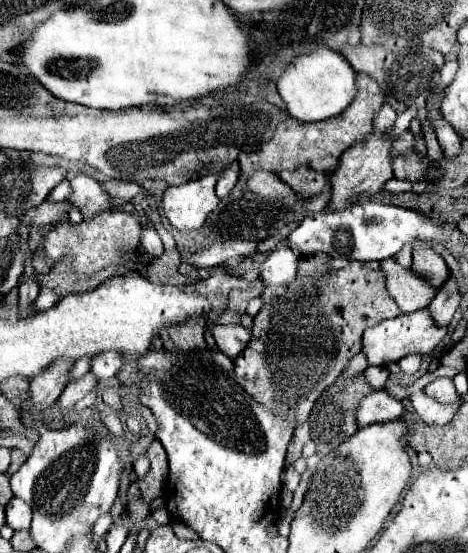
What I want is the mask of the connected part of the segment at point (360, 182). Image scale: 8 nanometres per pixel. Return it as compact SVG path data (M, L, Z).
M374 130L372 134L368 134L360 144L354 144L352 148L348 148L338 164L338 170L332 176L332 204L330 210L342 210L344 204L348 202L348 198L354 198L362 192L368 194L376 194L384 188L384 184L394 178L394 170L392 170L392 156L394 156L394 140L390 130Z

